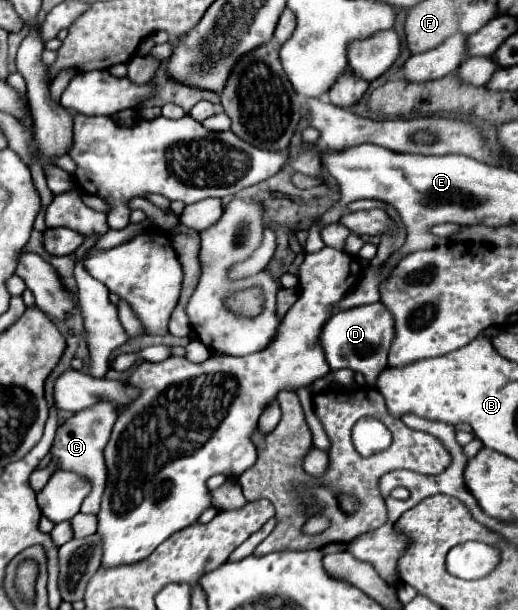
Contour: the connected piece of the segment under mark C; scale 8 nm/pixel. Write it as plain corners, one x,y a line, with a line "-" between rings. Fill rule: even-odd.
98,399
90,409
74,413
74,417
70,417
66,423
62,423
56,431
52,455
54,455
54,459
60,461
60,469
76,471
76,473
88,477
92,483
92,489
80,507
82,513
98,513
98,509
100,509
100,499
102,499
104,485
106,485
106,465
104,465
102,451
110,439
114,421
116,421
114,405
108,399

